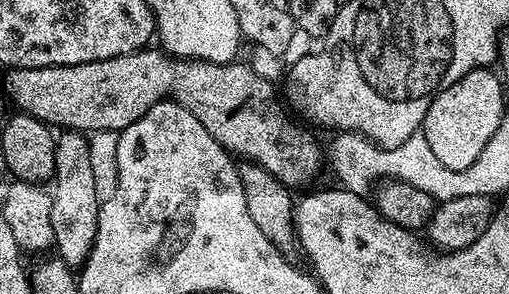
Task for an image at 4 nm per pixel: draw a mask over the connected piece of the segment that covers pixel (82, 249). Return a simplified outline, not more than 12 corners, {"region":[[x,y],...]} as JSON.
{"region":[[87,136],[55,138],[50,189],[58,259],[82,269],[101,202]]}

